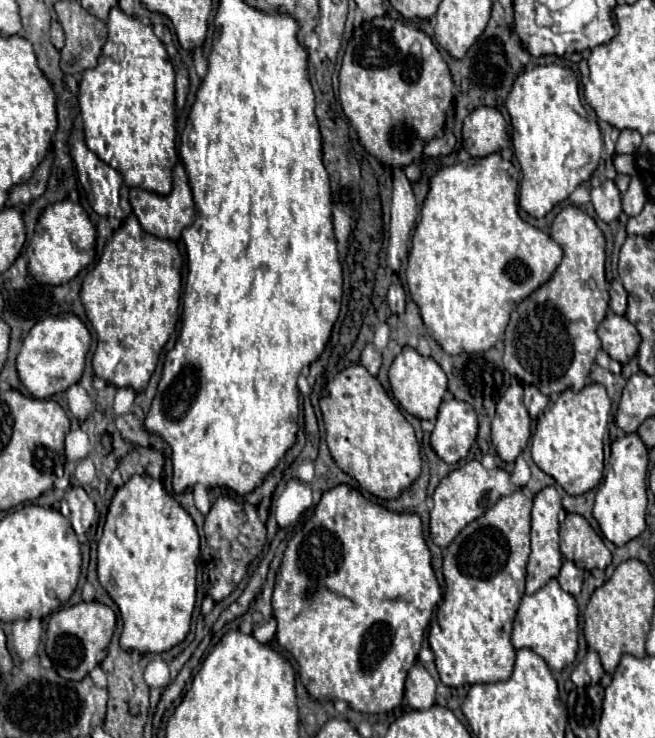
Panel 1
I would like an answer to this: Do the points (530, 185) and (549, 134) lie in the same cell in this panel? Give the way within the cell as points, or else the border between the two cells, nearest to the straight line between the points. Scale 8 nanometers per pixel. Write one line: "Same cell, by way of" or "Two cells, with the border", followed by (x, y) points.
Same cell, by way of (539, 158)

